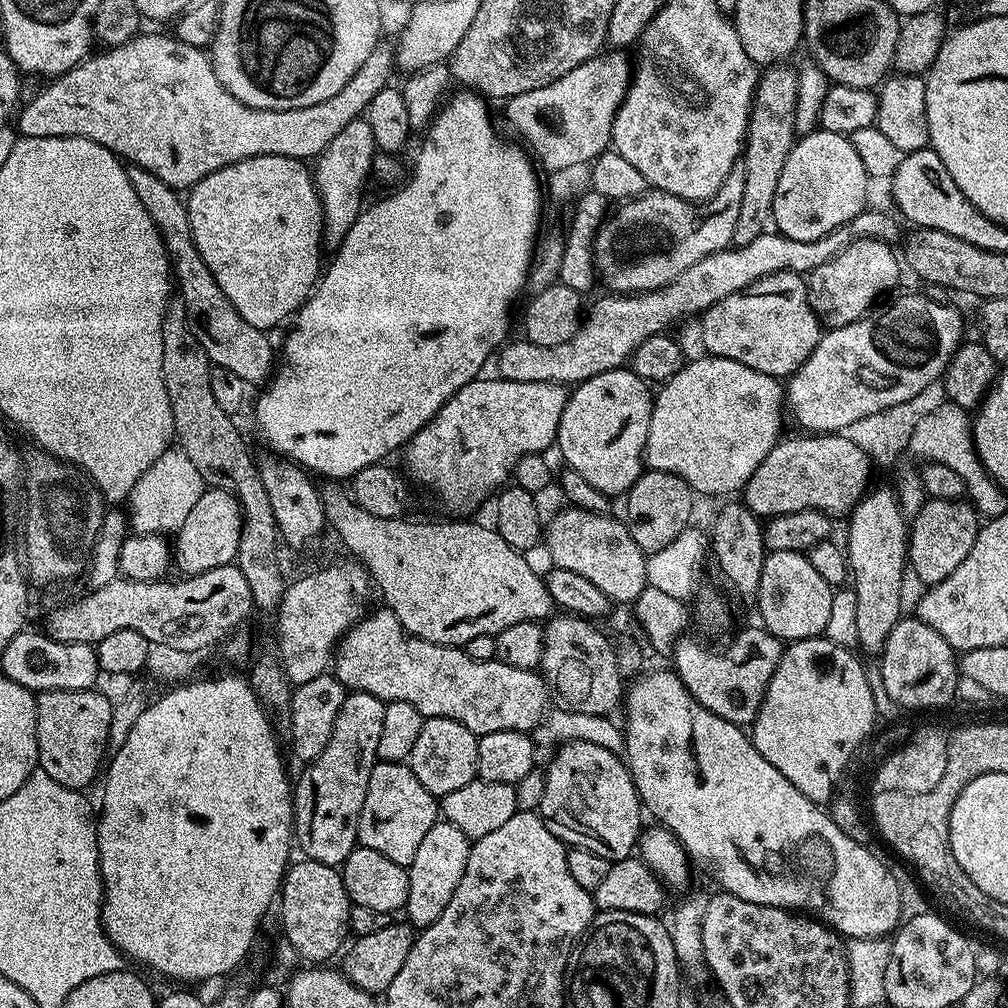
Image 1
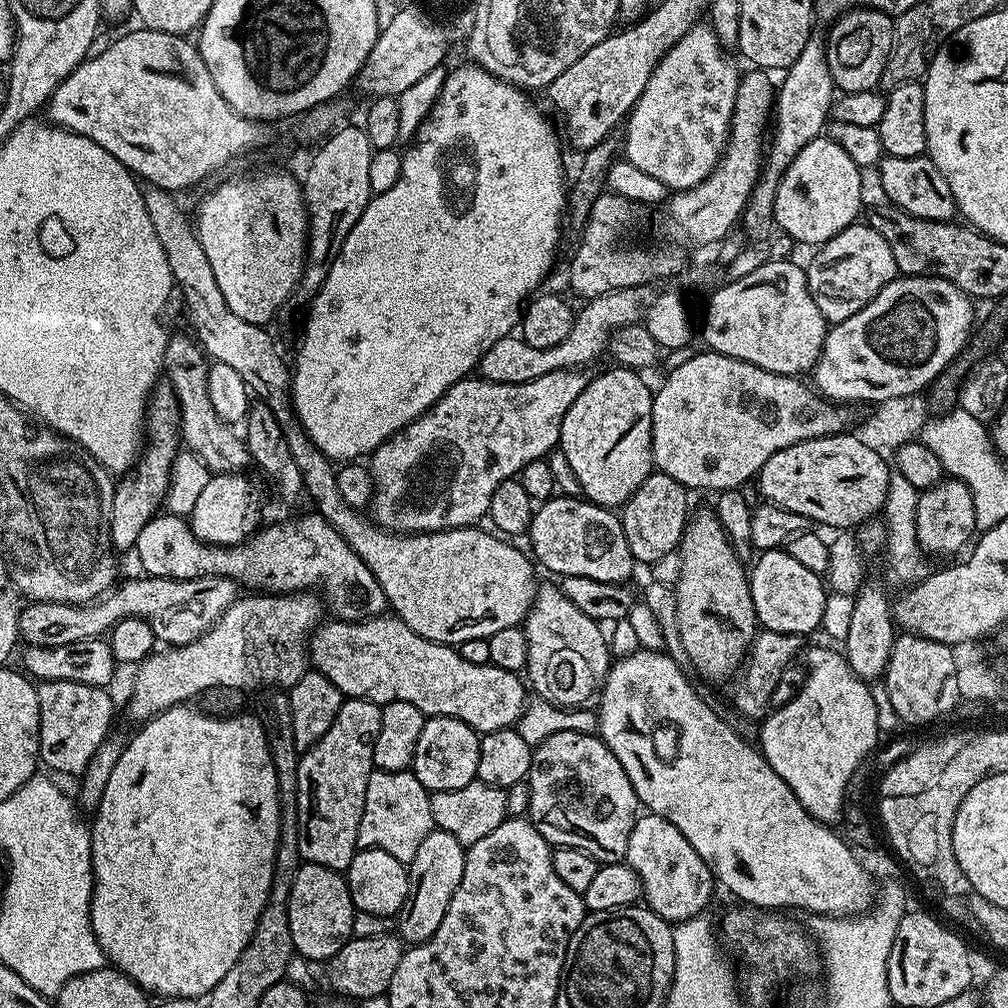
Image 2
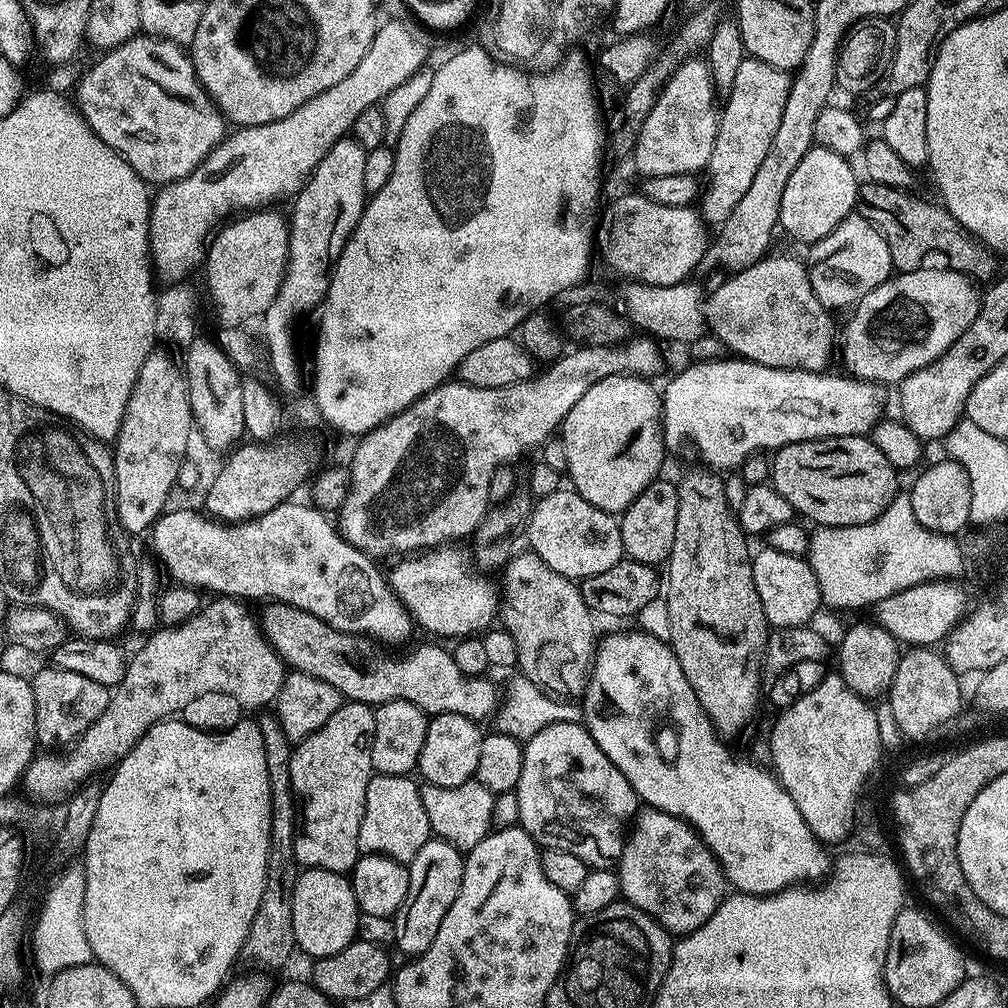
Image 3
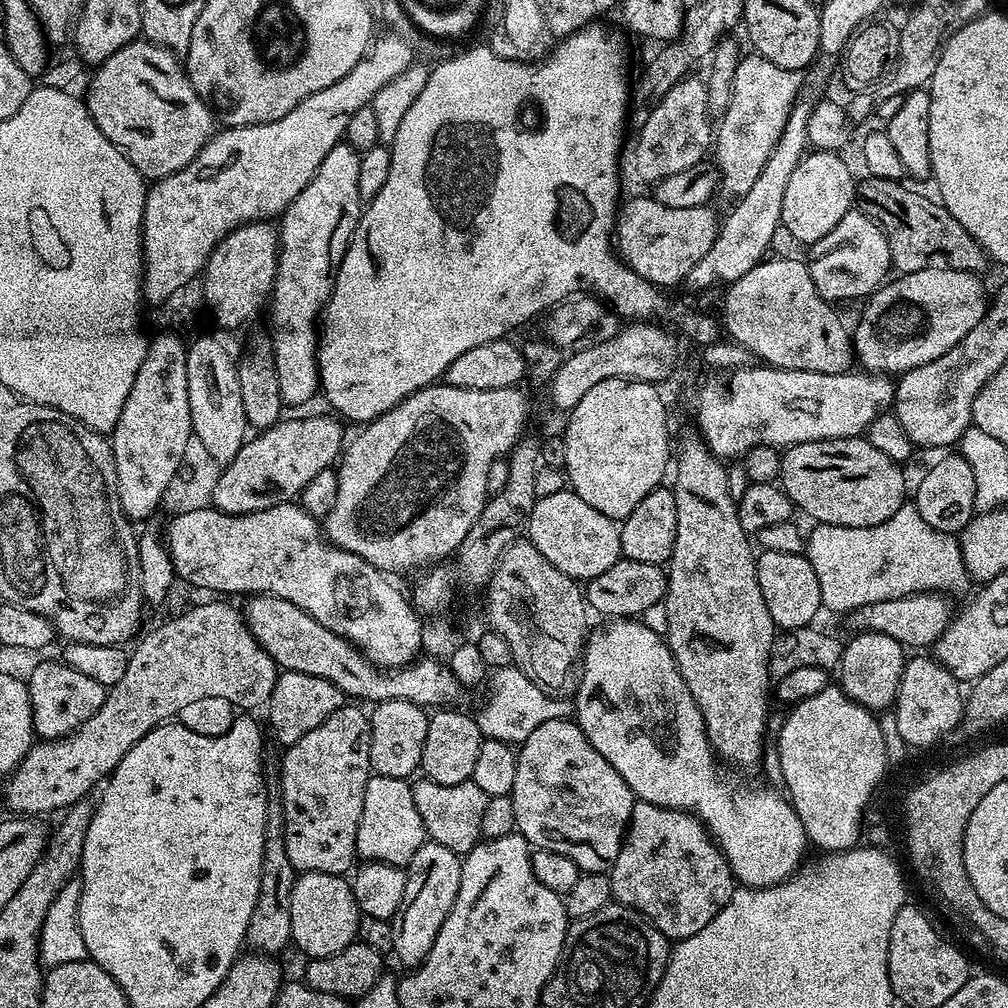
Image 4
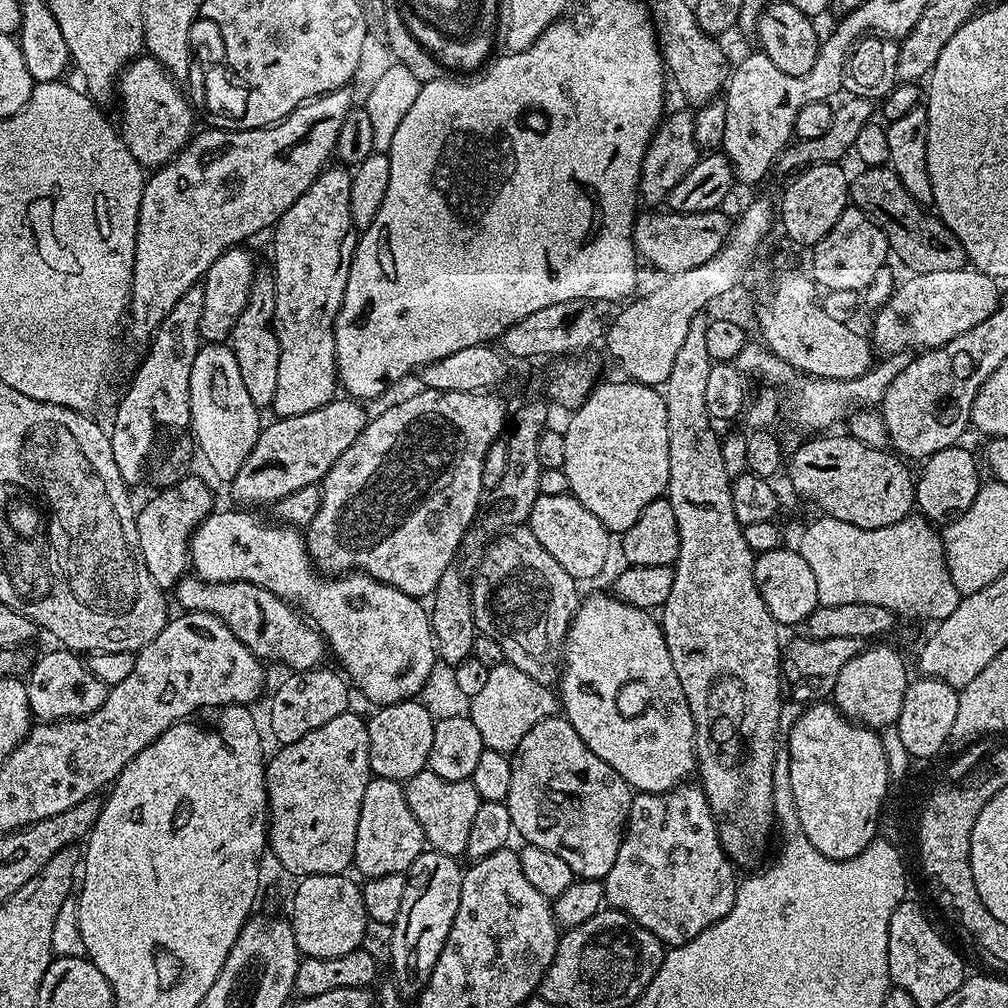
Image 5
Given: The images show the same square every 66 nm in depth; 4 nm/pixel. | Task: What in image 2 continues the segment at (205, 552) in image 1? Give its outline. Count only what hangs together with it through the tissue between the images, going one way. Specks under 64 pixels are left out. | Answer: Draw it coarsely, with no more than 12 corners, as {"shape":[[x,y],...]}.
{"shape":[[238,472],[210,476],[190,515],[203,544],[257,531],[260,496]]}

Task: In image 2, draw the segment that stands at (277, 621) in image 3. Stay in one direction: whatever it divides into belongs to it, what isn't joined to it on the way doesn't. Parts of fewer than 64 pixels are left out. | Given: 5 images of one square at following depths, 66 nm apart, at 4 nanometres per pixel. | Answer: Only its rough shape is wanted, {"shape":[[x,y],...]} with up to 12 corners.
{"shape":[[395,614],[332,618],[311,667],[345,698],[513,727],[526,684]]}

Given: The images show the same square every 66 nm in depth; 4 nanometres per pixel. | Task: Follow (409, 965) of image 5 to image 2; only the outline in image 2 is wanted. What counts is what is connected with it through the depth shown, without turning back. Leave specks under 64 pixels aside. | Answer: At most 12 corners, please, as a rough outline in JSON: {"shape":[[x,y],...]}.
{"shape":[[433,830],[408,865],[398,935],[424,944],[462,882],[466,848]]}

